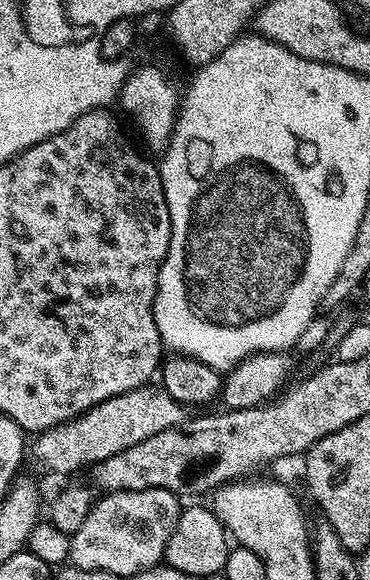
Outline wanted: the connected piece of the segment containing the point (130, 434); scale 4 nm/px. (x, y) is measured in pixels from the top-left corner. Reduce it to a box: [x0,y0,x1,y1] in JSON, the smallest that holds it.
[29,385,188,474]

